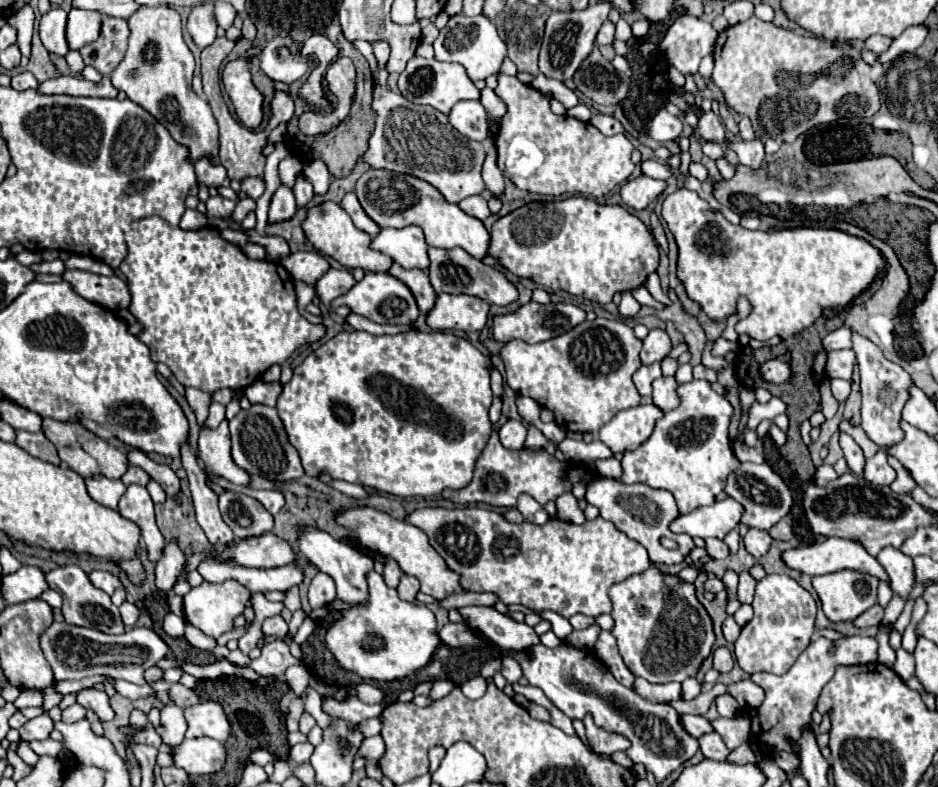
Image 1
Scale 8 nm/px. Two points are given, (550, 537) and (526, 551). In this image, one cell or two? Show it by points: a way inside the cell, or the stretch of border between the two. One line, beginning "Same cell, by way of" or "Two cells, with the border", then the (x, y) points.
Same cell, by way of (536, 544)

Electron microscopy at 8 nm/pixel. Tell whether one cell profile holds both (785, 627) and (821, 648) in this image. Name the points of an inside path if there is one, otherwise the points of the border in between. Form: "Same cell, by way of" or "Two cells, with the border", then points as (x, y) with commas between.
Two cells, with the border (750, 674), (768, 672), (774, 675), (783, 675), (790, 669), (793, 662), (800, 656), (800, 653), (808, 648), (808, 645), (816, 636)

